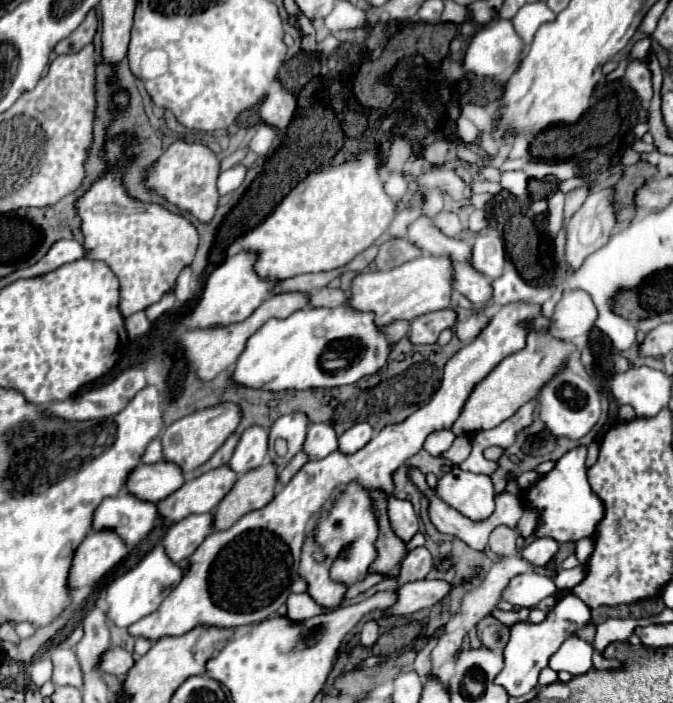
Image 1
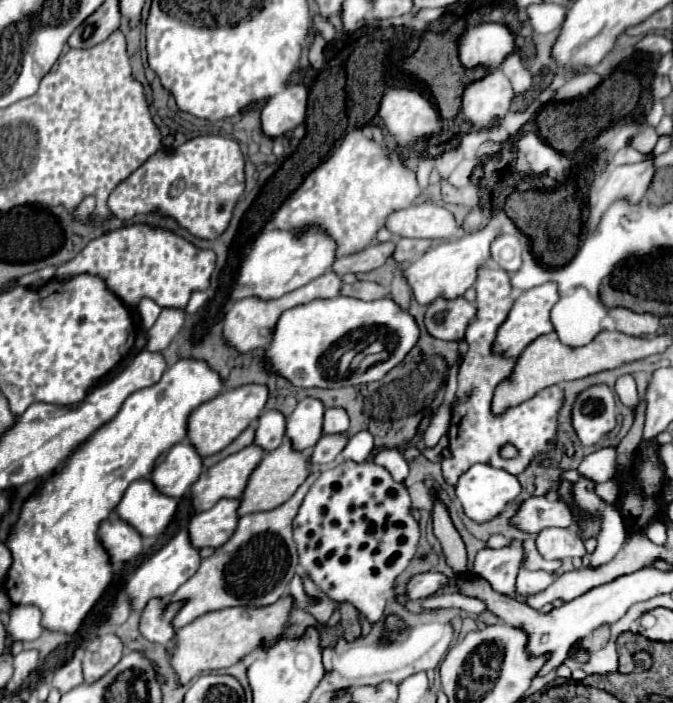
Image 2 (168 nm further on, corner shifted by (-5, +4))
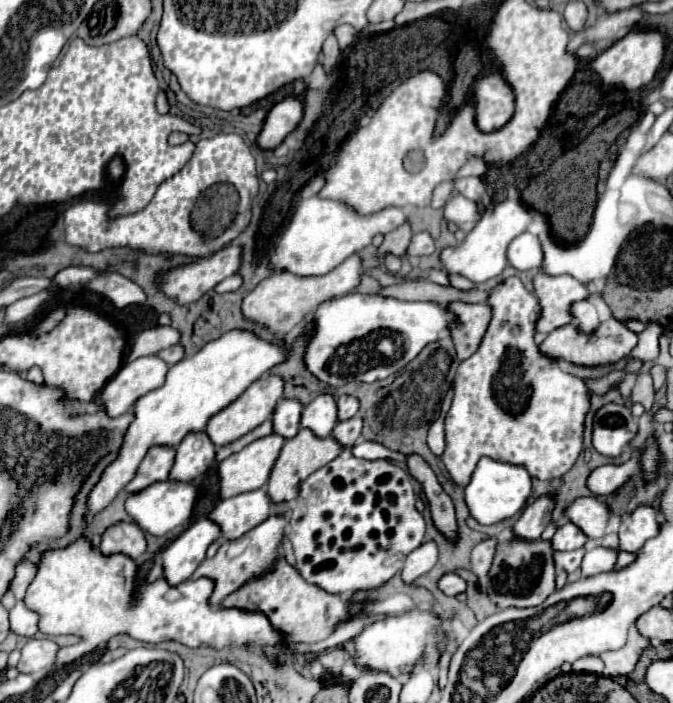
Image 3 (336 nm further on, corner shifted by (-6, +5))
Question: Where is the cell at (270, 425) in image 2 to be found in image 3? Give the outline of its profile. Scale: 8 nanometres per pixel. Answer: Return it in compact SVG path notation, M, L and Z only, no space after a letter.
M282 398L274 410L274 432L292 438L300 430L300 414L302 414L302 402L296 398Z

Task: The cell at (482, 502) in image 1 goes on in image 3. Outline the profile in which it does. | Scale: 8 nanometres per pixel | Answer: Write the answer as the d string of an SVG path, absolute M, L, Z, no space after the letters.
M482 458L472 474L470 484L464 490L466 490L466 504L470 508L470 514L480 524L496 524L504 518L512 518L524 508L526 500L532 494L532 476L524 466Z

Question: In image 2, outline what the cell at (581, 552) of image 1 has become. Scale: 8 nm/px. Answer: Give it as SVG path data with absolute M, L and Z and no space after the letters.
M549 527L537 535L537 551L545 559L565 559L565 557L583 558L585 545L575 527Z

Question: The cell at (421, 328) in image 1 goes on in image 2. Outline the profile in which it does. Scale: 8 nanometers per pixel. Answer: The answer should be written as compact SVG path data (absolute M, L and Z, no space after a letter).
M457 297L453 301L435 301L427 307L425 313L425 329L431 337L457 341L465 335L465 325L475 317L477 309L463 297Z

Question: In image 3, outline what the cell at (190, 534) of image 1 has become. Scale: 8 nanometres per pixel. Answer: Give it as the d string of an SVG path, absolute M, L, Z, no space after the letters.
M258 488L234 498L220 500L220 504L210 512L210 520L222 528L222 538L236 540L254 526L262 524L270 514L270 496L264 488Z

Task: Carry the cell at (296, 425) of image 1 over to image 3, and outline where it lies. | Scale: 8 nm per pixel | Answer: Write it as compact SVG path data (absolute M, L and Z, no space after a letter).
M322 394L314 398L302 412L302 428L310 428L316 436L326 438L334 430L338 422L338 406L336 398L330 394Z

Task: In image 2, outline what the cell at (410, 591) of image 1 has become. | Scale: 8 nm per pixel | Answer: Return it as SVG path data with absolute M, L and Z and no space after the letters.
M515 541L503 549L485 547L475 555L473 565L463 575L465 579L473 579L473 577L483 579L493 587L493 591L503 593L507 597L511 595L513 599L525 602L524 597L519 597L515 593L515 577L521 567L521 557L523 557L521 545Z

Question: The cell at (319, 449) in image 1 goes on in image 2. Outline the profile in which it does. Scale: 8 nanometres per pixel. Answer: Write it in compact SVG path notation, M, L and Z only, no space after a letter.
M327 409L323 419L323 435L345 435L349 429L349 417L345 409Z

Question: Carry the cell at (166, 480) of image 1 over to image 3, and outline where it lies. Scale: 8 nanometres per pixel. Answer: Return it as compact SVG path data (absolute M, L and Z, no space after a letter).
M190 432L176 448L176 462L170 472L170 480L192 482L208 472L214 462L216 448L206 432Z

